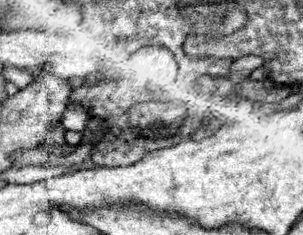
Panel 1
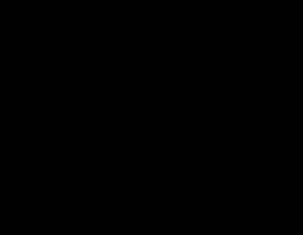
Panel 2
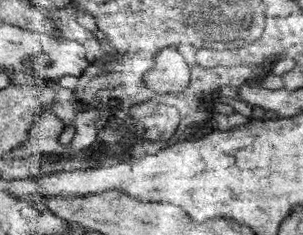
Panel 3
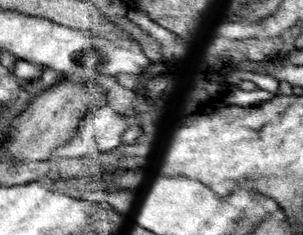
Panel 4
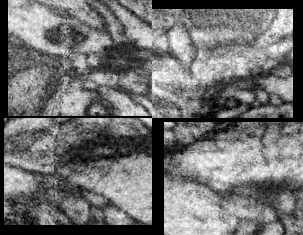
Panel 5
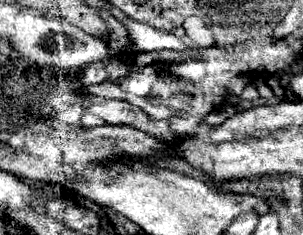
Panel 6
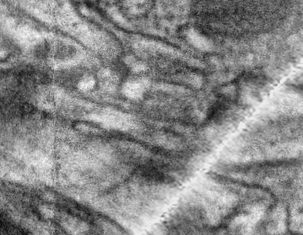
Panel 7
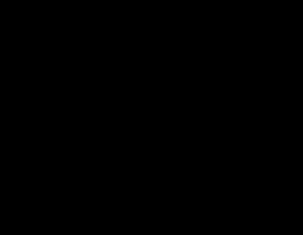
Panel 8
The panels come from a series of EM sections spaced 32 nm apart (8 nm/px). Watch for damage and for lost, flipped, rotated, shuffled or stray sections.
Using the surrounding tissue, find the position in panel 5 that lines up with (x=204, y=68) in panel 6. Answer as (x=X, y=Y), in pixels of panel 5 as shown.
(x=187, y=86)

